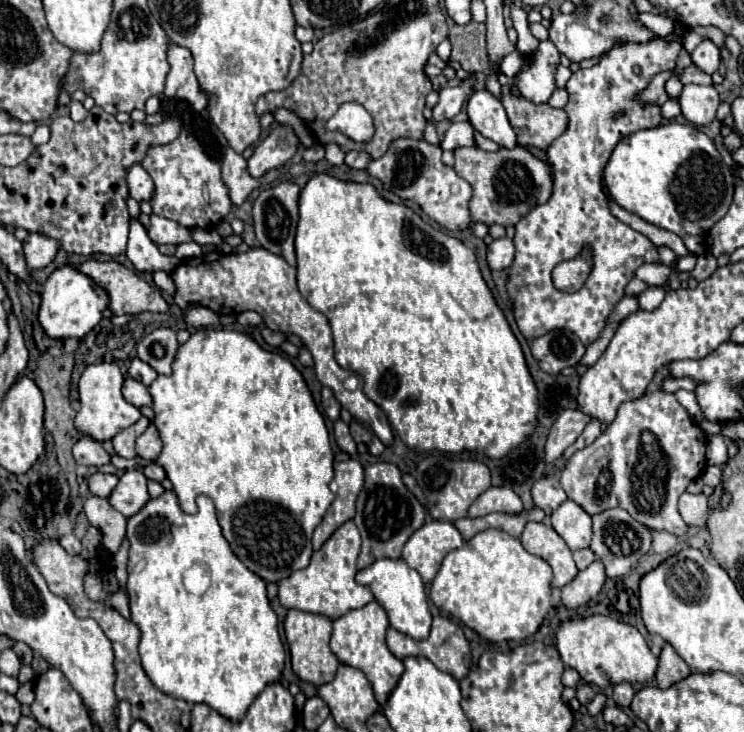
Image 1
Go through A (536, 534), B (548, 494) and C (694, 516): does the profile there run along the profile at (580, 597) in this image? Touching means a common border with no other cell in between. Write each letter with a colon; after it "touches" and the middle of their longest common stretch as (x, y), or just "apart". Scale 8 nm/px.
A: touches (569, 582)
B: apart
C: apart

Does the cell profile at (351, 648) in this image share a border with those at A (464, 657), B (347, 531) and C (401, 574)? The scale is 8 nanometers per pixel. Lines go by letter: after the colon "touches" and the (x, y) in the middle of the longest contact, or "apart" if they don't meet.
A: touches (389, 648)
B: touches (353, 609)
C: touches (384, 610)

